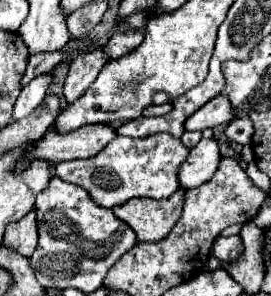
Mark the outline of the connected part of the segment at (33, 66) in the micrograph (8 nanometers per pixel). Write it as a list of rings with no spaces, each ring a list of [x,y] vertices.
[[[40,52],[40,54],[30,54],[26,78],[22,80],[22,84],[26,86],[26,82],[30,82],[34,76],[52,70],[64,58],[70,58],[70,54],[68,52]]]

